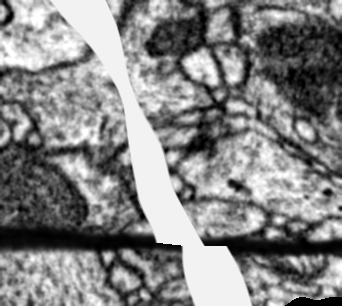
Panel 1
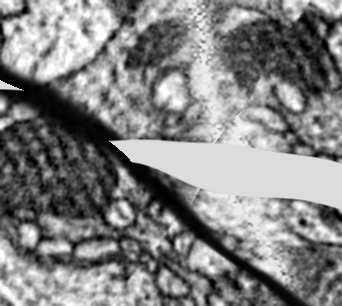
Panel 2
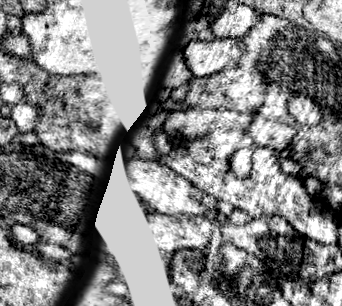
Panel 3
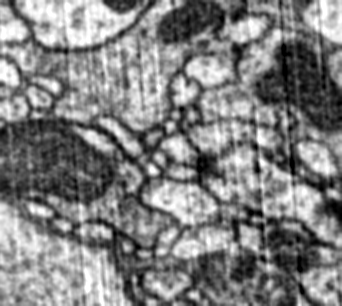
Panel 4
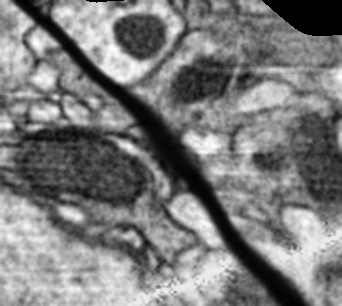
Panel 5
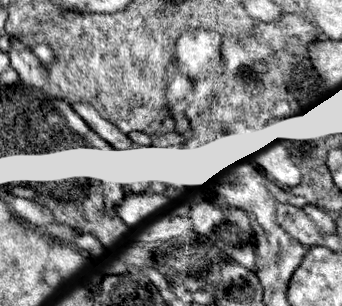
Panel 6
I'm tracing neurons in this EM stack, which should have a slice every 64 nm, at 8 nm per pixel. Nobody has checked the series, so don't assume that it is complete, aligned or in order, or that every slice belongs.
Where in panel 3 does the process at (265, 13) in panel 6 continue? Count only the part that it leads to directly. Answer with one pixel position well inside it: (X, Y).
(235, 20)

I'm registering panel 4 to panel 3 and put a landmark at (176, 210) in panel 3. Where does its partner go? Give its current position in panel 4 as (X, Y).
(200, 224)

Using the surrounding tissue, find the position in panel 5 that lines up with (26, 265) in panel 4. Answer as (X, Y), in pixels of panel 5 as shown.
(40, 275)

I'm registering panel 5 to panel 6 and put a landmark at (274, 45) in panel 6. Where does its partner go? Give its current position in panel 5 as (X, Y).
(293, 128)

